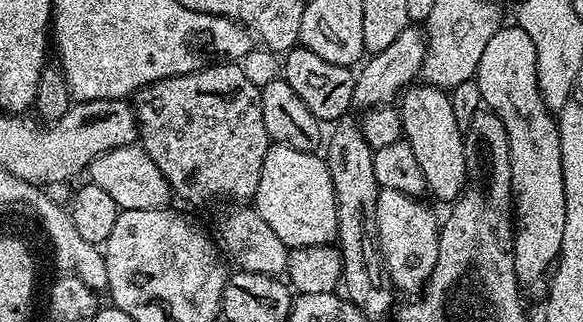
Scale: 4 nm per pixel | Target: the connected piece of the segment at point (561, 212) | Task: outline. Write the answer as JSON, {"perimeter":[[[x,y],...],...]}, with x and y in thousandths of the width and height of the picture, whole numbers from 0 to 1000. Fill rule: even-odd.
{"perimeter":[[[861,78],[849,112],[842,112],[828,161],[822,258],[827,320],[852,354],[856,373],[863,373],[863,398],[870,398],[883,680],[883,857],[895,904],[907,907],[928,873],[937,873],[938,842],[962,798],[973,646],[955,366],[950,345],[935,326],[921,258],[918,137],[911,137],[911,112],[904,112],[904,99],[897,99],[892,81]]]}

